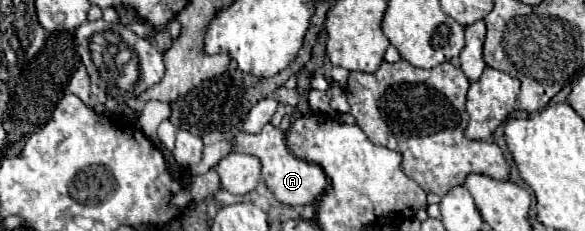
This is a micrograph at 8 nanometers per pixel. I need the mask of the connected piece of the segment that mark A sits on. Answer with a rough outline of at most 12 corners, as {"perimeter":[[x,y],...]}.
{"perimeter":[[271,124],[257,136],[237,132],[233,152],[261,160],[273,196],[315,204],[329,188],[317,164],[295,158]]}

